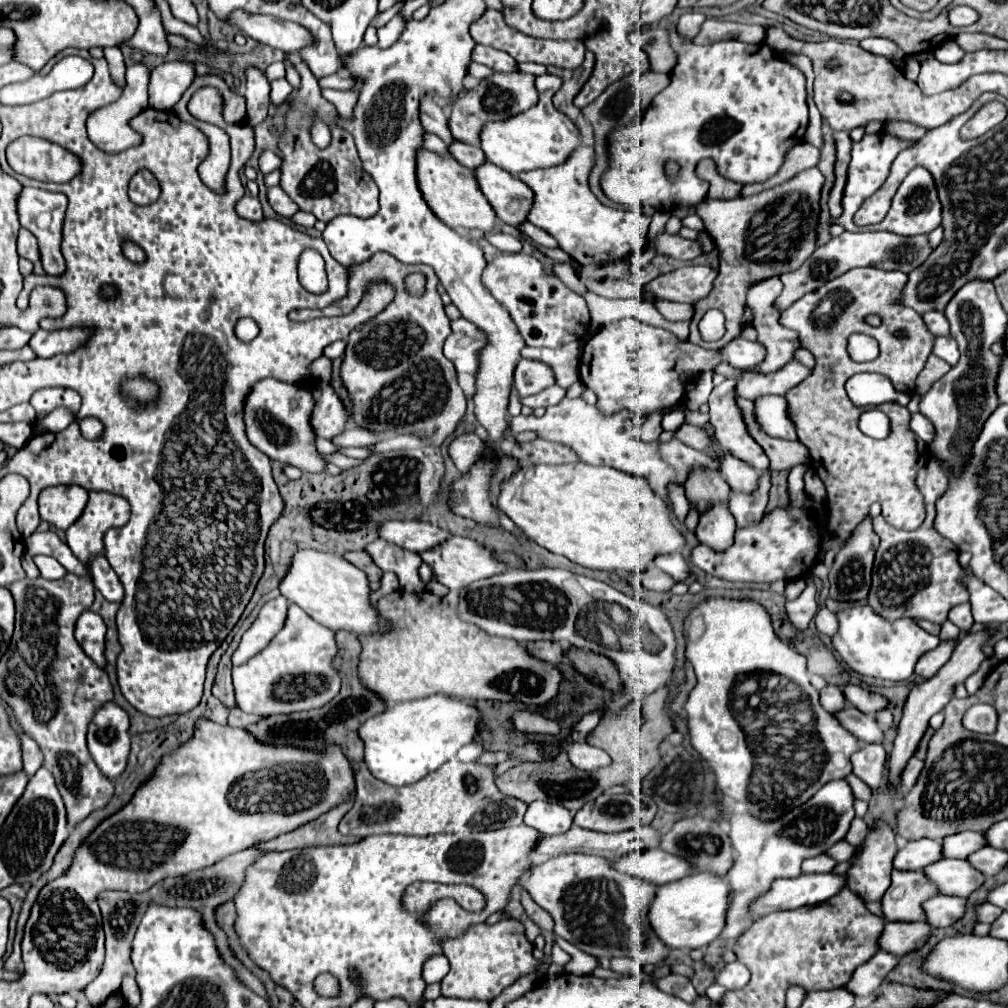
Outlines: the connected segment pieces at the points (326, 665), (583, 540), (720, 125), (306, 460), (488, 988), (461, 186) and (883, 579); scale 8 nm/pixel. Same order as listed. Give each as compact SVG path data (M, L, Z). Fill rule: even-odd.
M289 604L283 630L249 662L233 668L237 706L243 712L271 716L313 710L329 704L341 690L341 676L333 668L339 648L335 632L311 620L297 604Z
M585 462L561 466L523 466L511 480L503 484L499 508L523 530L529 540L553 554L561 554L571 562L593 570L643 574L655 556L679 552L685 546L685 536L669 518L669 504L651 490L647 480L609 466L591 466Z
M669 24L671 44L679 56L677 66L671 72L671 84L655 96L645 116L611 134L609 154L611 168L603 174L603 192L619 204L653 204L657 210L671 210L673 204L685 202L697 206L705 196L709 184L695 174L695 166L703 158L713 158L717 170L733 182L751 184L763 182L775 176L783 166L787 152L803 142L809 126L807 104L805 104L805 76L785 60L777 56L767 44L751 46L739 40L723 40L709 46L687 44L677 32L675 24ZM675 160L681 164L683 176L671 182L663 174L663 162Z
M261 380L253 386L245 402L247 438L271 460L279 460L301 468L303 472L325 472L327 460L315 448L315 432L311 432L311 390L285 384L279 380Z
M509 918L499 920L493 926L477 924L463 938L453 938L443 944L445 956L451 962L449 974L441 980L443 996L453 998L477 998L477 1000L493 1000L507 986L511 986L521 976L537 972L539 960L533 958L533 944L525 938L525 930L521 922Z
M421 150L417 154L417 176L423 198L431 206L431 210L451 228L455 230L473 230L479 228L483 232L491 232L495 226L495 210L489 200L479 192L479 184L475 180L473 170L463 168L453 156L437 156L429 150Z
M931 460L925 468L919 470L917 486L925 496L925 506L927 506L927 518L921 524L921 528L913 532L905 532L891 528L883 520L883 516L873 518L873 528L881 538L881 544L875 556L869 606L887 620L907 616L913 620L925 618L935 624L941 624L947 620L947 614L953 606L969 602L969 592L967 586L961 582L965 570L957 560L959 548L933 528L933 518L935 518L933 502L947 490L947 476L937 460Z

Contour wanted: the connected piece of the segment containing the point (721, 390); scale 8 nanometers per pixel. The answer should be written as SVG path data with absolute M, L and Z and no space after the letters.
M725 380L723 384L713 388L709 396L711 426L715 428L715 436L723 444L723 448L751 464L755 470L765 470L769 466L769 460L763 448L747 432L747 424L743 422L737 406L735 388L737 380Z

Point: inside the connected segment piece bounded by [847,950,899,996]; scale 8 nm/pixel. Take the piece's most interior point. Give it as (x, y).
(867, 978)

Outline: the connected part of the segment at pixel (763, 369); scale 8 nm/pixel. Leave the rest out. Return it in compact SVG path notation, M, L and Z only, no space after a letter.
M769 278L769 280L763 280L755 286L749 288L749 294L747 294L747 306L753 314L751 318L751 326L759 332L759 342L767 348L767 356L763 358L763 364L757 364L757 366L751 366L747 370L753 370L753 372L759 372L759 374L771 374L771 372L777 372L779 368L783 368L785 364L789 364L795 356L795 352L801 348L799 344L799 336L795 330L789 330L785 328L783 324L779 324L779 316L781 312L775 308L775 300L777 296L781 294L783 290L783 284L779 278Z

